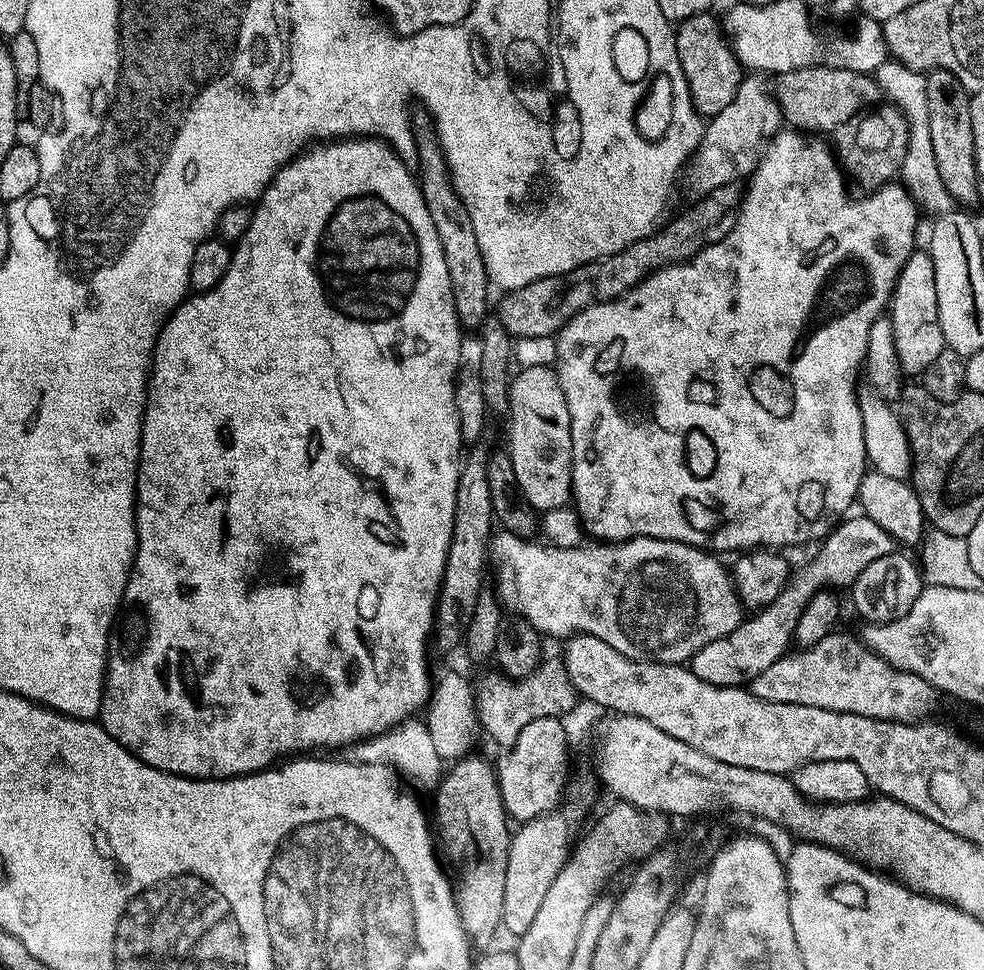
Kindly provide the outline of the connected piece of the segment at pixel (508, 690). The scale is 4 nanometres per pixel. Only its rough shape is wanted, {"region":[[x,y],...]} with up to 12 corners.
{"region":[[563,659],[520,679],[475,681],[476,719],[501,749],[534,718],[567,717],[578,693]]}

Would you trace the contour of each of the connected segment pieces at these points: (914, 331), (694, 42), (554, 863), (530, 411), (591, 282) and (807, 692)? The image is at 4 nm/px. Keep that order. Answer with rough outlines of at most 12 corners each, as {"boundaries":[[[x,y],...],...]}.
{"boundaries":[[[913,251],[890,301],[908,378],[946,347],[932,253]],[[711,11],[679,21],[696,113],[722,114],[746,75]],[[597,781],[509,839],[501,925],[520,937],[571,856]],[[555,367],[515,373],[508,418],[521,497],[572,494],[572,431]],[[722,186],[651,236],[503,293],[516,340],[555,337],[592,304],[689,260],[736,224]],[[828,633],[751,680],[756,697],[904,723],[939,692]]]}

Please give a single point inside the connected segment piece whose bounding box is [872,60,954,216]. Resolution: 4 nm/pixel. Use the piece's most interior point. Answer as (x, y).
(905, 88)

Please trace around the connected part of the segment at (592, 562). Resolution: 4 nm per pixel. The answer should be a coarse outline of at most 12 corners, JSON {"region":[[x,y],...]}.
{"region":[[505,530],[501,605],[545,637],[684,664],[745,619],[729,569],[653,536]]}

